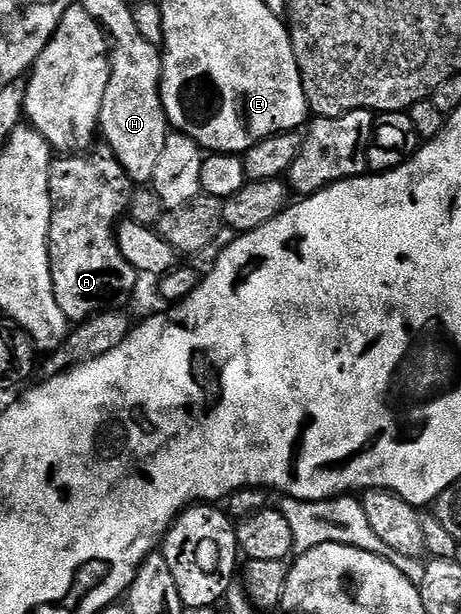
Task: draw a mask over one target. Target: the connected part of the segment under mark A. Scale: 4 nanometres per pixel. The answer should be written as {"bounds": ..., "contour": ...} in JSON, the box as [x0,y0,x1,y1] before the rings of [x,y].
{"bounds":[49,148,139,324],"contour":[[[108,148],[54,157],[49,166],[49,195],[51,196],[51,228],[49,229],[49,263],[55,300],[69,317],[70,323],[80,324],[97,314],[121,312],[137,286],[139,275],[123,256],[117,243],[117,224],[129,212],[135,183],[129,179],[123,164]]]}

